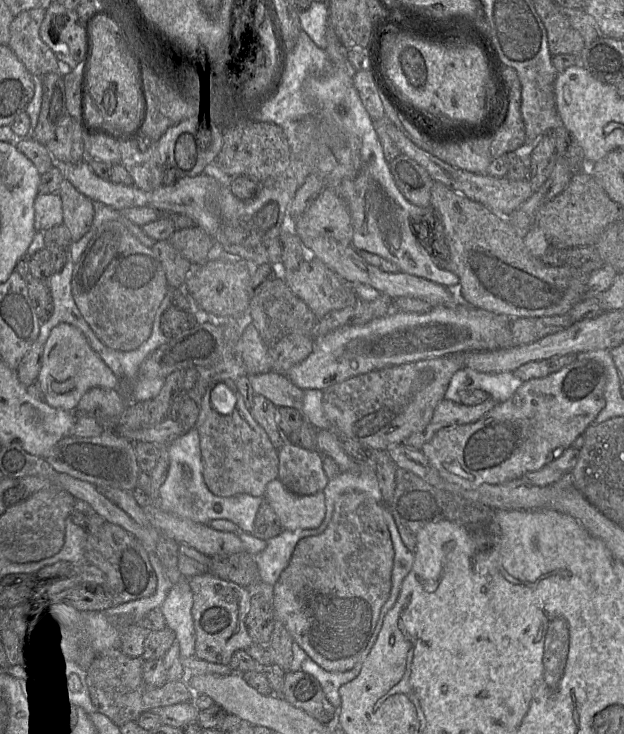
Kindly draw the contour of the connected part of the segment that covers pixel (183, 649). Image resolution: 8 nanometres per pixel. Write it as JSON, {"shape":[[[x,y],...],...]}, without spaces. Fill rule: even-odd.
{"shape":[[[182,579],[172,586],[159,608],[165,618],[166,626],[175,634],[175,642],[179,645],[181,658],[195,655],[192,605],[193,594],[188,584],[188,579]]]}

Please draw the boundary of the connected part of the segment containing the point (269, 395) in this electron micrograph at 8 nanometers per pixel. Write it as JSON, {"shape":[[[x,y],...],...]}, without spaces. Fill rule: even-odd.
{"shape":[[[270,371],[250,376],[255,394],[264,396],[277,407],[290,407],[302,411],[304,391],[294,385],[286,375]]]}

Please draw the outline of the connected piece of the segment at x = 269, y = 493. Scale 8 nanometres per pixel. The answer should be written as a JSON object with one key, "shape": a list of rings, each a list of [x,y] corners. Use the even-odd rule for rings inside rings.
{"shape":[[[279,479],[267,484],[264,500],[272,507],[285,530],[317,528],[325,518],[326,504],[323,492],[298,496],[286,489]]]}

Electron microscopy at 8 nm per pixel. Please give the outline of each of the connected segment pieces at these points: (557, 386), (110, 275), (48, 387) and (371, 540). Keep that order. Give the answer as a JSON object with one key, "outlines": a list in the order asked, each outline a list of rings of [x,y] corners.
{"outlines":[[[[576,360],[559,371],[540,379],[524,382],[505,402],[496,406],[474,423],[450,426],[435,433],[421,449],[429,463],[447,482],[464,489],[476,489],[482,484],[502,484],[538,471],[556,459],[558,453],[571,444],[593,423],[605,406],[604,367],[592,360]]],[[[95,203],[90,230],[93,237],[73,267],[73,299],[104,345],[119,351],[135,350],[150,337],[156,311],[169,291],[160,259],[151,249],[156,241],[120,211],[103,204]]],[[[59,323],[51,329],[44,344],[37,381],[45,395],[45,402],[65,411],[75,411],[82,396],[91,388],[118,390],[118,378],[113,371],[92,349],[82,331],[68,323]]],[[[359,491],[340,495],[326,529],[317,536],[299,540],[288,566],[273,586],[274,622],[278,619],[293,641],[326,671],[345,672],[354,667],[367,646],[380,611],[389,597],[394,549],[384,518],[383,504]]]]}

